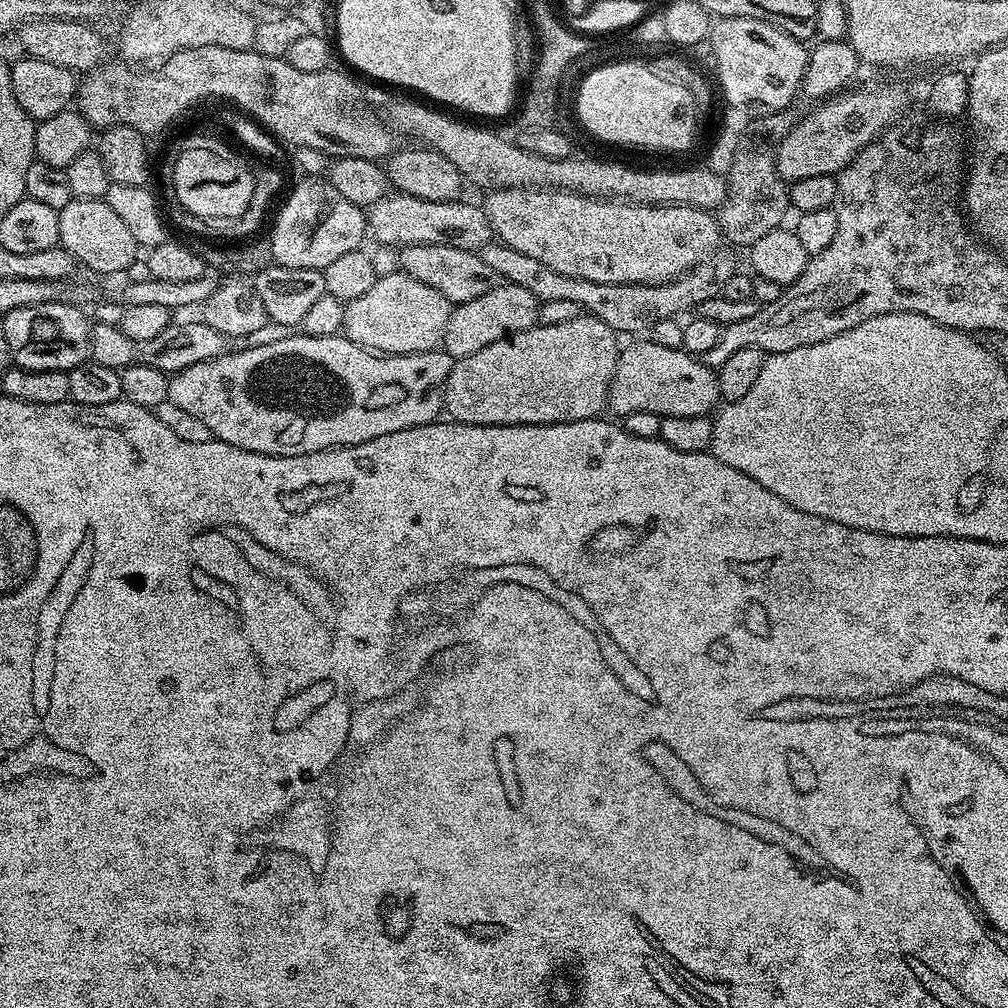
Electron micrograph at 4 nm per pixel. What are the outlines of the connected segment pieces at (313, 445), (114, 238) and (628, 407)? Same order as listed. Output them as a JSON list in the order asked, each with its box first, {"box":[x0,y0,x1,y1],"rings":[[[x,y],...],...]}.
[{"box":[167,334,453,456],"rings":[[[297,334],[297,336],[284,336],[281,340],[274,341],[273,344],[256,344],[253,348],[244,346],[239,352],[231,352],[213,360],[186,366],[184,370],[175,373],[169,379],[167,400],[174,402],[174,406],[179,406],[181,410],[187,410],[189,414],[195,414],[200,421],[206,422],[206,426],[210,426],[213,437],[217,440],[233,444],[242,450],[261,452],[267,456],[301,456],[307,452],[323,452],[337,446],[364,444],[367,440],[373,440],[379,436],[394,434],[407,428],[416,428],[420,424],[433,423],[439,417],[436,415],[441,415],[442,389],[453,363],[453,357],[443,350],[414,352],[411,356],[390,356],[377,354],[367,348],[359,348],[357,344],[350,342],[343,335],[330,338],[310,338]]]},{"box":[59,198,138,274],"rings":[[[73,198],[64,208],[59,209],[60,238],[59,247],[65,248],[73,261],[81,260],[88,268],[96,272],[120,274],[137,259],[138,245],[136,239],[126,230],[122,218],[110,210],[108,203],[99,200],[82,200]]]},{"box":[606,342,718,418],"rings":[[[649,342],[632,344],[629,348],[619,349],[616,368],[608,383],[606,404],[620,418],[634,414],[634,410],[650,410],[650,414],[658,414],[661,418],[703,416],[711,413],[718,404],[716,374],[713,369],[706,367],[703,359],[691,356],[680,348]]]}]

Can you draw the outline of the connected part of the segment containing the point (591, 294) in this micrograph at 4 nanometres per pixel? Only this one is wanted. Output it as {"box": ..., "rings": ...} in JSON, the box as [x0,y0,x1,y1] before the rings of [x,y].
{"box":[479,242,705,334],"rings":[[[489,242],[479,248],[482,262],[494,270],[494,274],[505,284],[522,286],[522,290],[530,290],[538,301],[571,301],[576,302],[587,315],[596,316],[606,326],[610,326],[617,334],[636,332],[640,327],[651,326],[660,319],[679,317],[683,308],[695,309],[705,299],[704,284],[695,280],[695,275],[685,274],[669,280],[666,284],[607,284],[606,282],[590,282],[584,278],[570,278],[558,274],[558,270],[550,270],[550,266],[542,266],[538,258],[530,258],[530,254],[522,254],[510,246],[499,242]]]}

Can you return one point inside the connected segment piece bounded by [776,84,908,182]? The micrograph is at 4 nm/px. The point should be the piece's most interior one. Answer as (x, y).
(822, 144)

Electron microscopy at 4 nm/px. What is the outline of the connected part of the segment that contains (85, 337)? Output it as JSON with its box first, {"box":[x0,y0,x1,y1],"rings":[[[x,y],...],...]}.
{"box":[2,304,90,372],"rings":[[[60,304],[30,305],[10,310],[2,317],[2,335],[8,343],[8,355],[17,368],[67,372],[90,356],[90,320],[79,307]]]}

